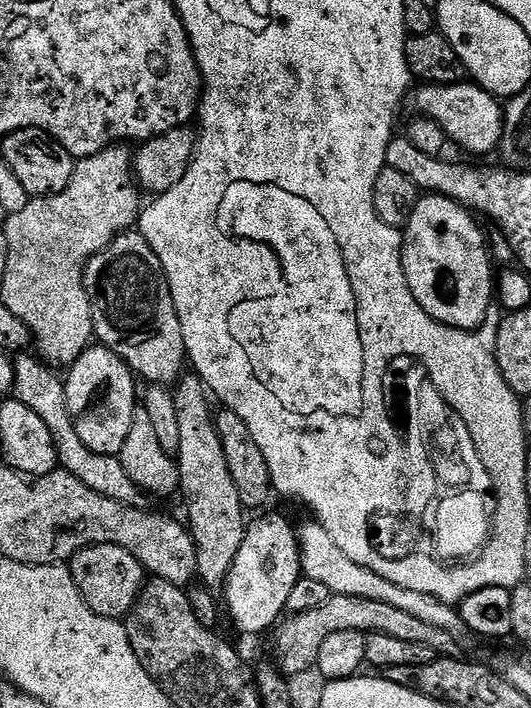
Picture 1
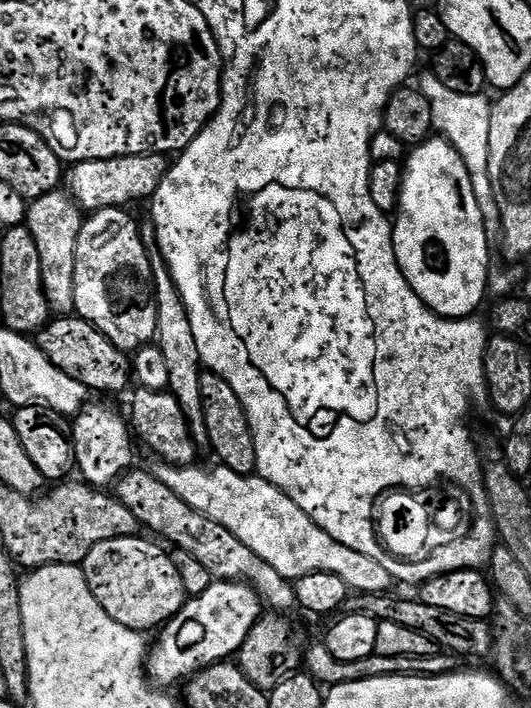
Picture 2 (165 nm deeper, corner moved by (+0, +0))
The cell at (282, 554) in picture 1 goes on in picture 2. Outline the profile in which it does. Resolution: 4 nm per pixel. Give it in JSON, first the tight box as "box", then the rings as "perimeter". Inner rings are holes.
{"box":[146,582,262,685],"perimeter":[[[213,582],[206,594],[198,594],[191,597],[185,603],[175,620],[168,621],[159,629],[156,645],[151,645],[146,656],[146,675],[153,685],[176,684],[187,681],[196,675],[202,668],[208,668],[211,664],[218,664],[235,657],[240,651],[242,642],[246,642],[246,634],[260,619],[262,615],[262,601],[256,595],[255,589],[244,582]]]}

